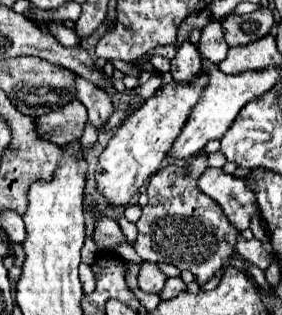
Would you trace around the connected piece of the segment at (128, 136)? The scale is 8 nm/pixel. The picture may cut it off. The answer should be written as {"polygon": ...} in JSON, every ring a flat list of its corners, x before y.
{"polygon":[[202,73,192,83,168,83,154,97,146,99,140,109,136,109,112,135,106,149,102,151,96,167,96,185,98,191,106,197,108,205,122,207,128,205,130,199,140,191,140,187,160,169,160,163,170,151,172,143,180,135,192,107,196,105,204,83,208,77]]}

